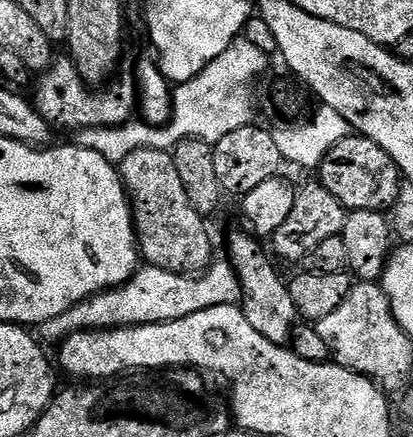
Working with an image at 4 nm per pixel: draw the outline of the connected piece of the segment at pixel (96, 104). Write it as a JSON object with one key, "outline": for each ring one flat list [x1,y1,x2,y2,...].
{"outline":[[60,58,38,77,41,79,37,82,37,91,31,94,33,105,46,121,54,127,66,126,69,132,76,132,100,126,123,126,134,117,133,109,134,112,138,109,139,95,138,83,132,77,118,77,108,88,90,88,74,68,72,58]]}

